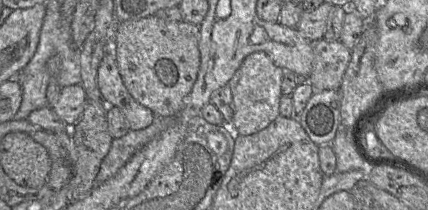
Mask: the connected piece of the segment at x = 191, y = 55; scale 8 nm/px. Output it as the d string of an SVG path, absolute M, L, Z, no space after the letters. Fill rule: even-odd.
M149 16L139 20L129 20L125 22L119 22L114 29L115 38L115 58L117 66L123 80L125 87L131 96L139 102L141 105L150 109L156 117L176 117L182 110L185 104L185 98L189 95L194 82L196 81L199 67L200 67L200 52L199 52L199 26L191 23L187 23L183 20L179 22L165 21L156 16Z

